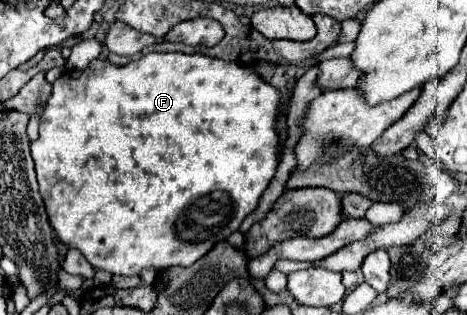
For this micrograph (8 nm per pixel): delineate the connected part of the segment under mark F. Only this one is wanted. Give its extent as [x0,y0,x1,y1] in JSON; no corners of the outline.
[31,53,283,275]

